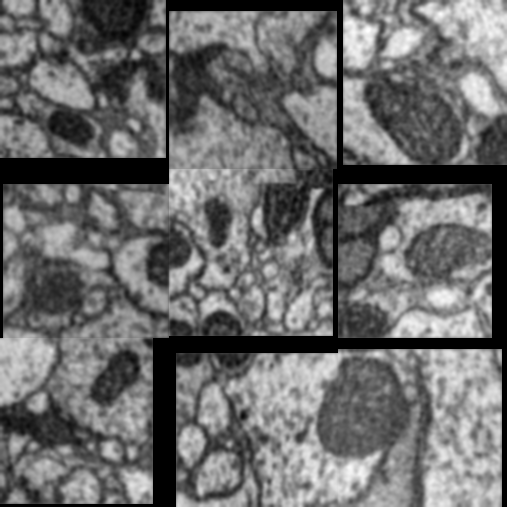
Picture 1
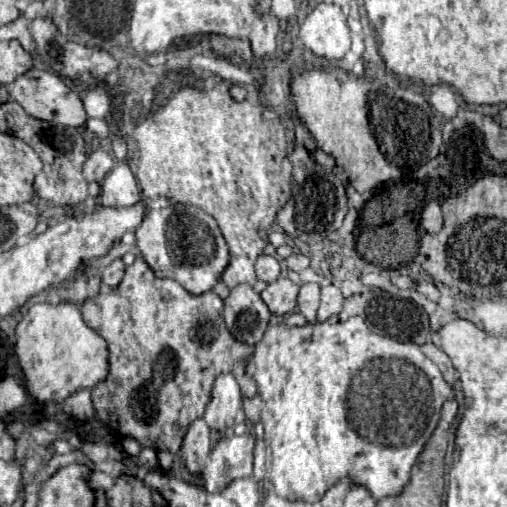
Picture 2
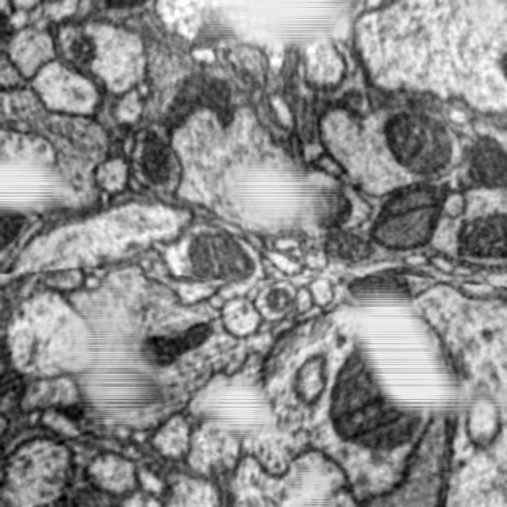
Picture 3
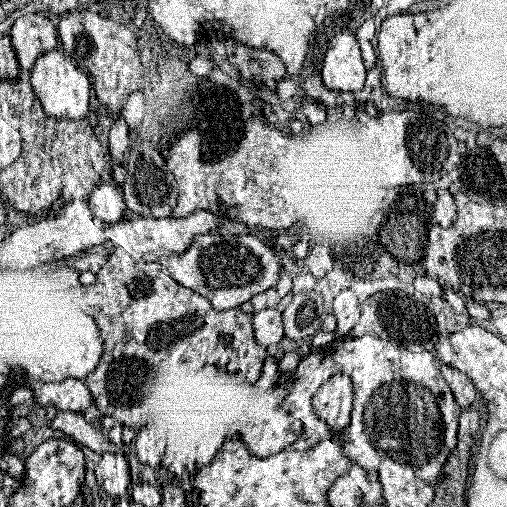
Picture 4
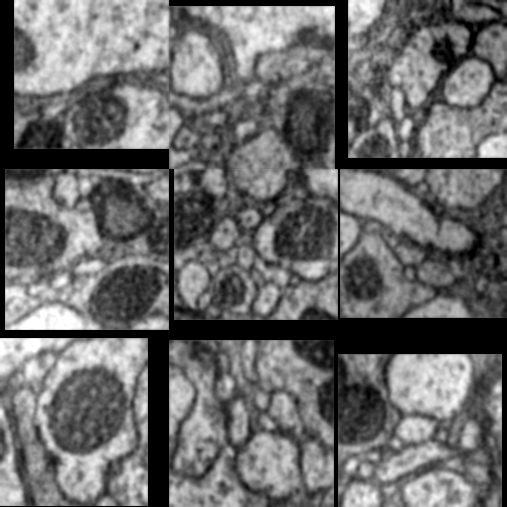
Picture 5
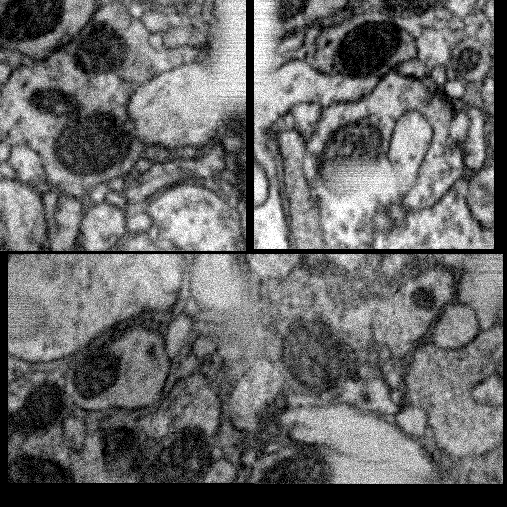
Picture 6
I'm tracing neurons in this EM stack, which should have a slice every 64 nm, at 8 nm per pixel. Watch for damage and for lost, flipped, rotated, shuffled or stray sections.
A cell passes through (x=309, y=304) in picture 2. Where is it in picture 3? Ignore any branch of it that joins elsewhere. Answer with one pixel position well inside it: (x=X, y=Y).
(x=303, y=302)

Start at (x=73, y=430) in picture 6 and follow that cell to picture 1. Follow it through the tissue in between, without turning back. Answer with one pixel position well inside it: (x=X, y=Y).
(x=388, y=239)

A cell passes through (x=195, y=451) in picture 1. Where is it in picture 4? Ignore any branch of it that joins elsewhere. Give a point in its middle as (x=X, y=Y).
(x=150, y=442)

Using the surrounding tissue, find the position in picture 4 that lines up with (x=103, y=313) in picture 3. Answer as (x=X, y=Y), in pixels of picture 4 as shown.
(x=104, y=306)

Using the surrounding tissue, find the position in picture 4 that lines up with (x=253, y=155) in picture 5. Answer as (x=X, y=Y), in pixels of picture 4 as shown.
(x=283, y=156)

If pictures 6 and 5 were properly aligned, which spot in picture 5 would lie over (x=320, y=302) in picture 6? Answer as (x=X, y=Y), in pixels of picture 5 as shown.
(x=321, y=70)

